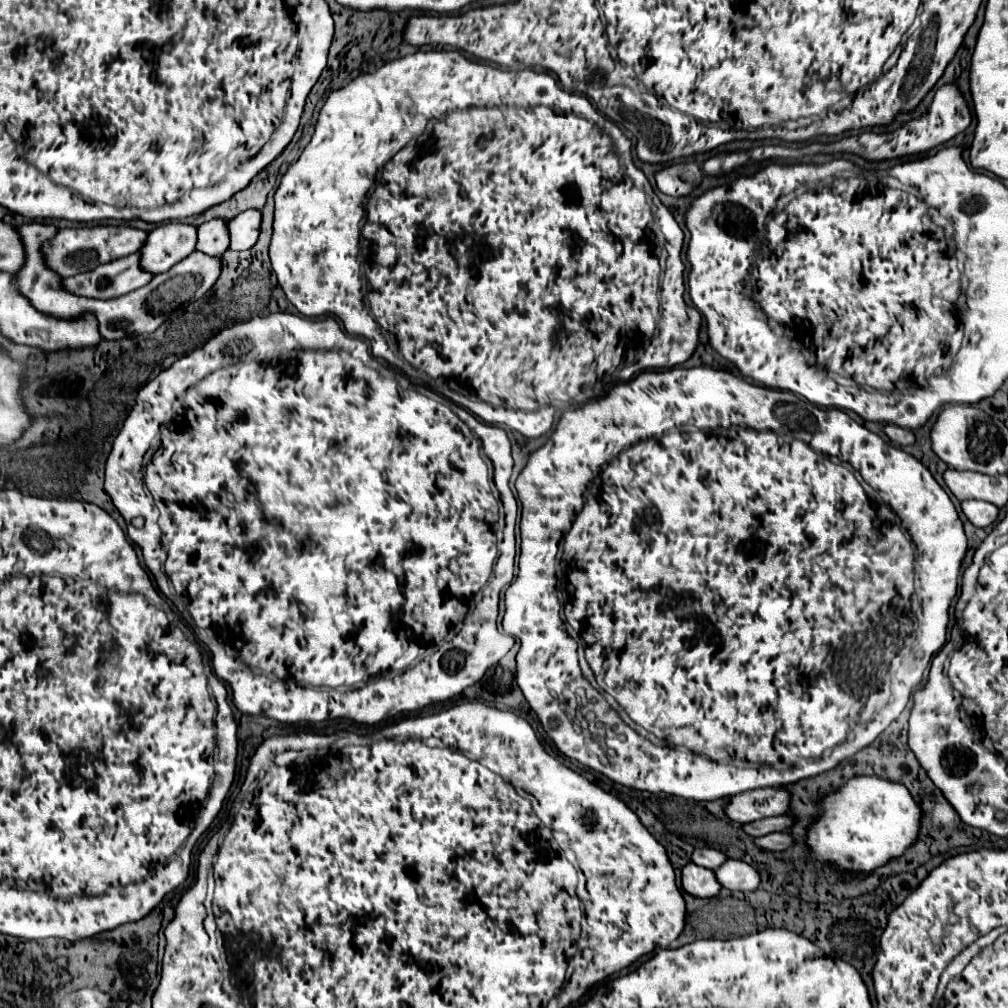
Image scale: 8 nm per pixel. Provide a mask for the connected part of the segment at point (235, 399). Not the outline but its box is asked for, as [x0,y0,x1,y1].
[105,312,517,726]

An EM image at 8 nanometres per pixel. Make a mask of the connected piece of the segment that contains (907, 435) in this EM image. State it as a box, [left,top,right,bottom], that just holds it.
[883,424,915,446]

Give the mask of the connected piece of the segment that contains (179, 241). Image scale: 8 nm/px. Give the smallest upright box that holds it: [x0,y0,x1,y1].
[141,224,197,274]

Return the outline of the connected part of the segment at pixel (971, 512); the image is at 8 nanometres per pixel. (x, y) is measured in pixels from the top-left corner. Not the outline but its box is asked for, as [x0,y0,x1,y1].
[961,500,997,528]

